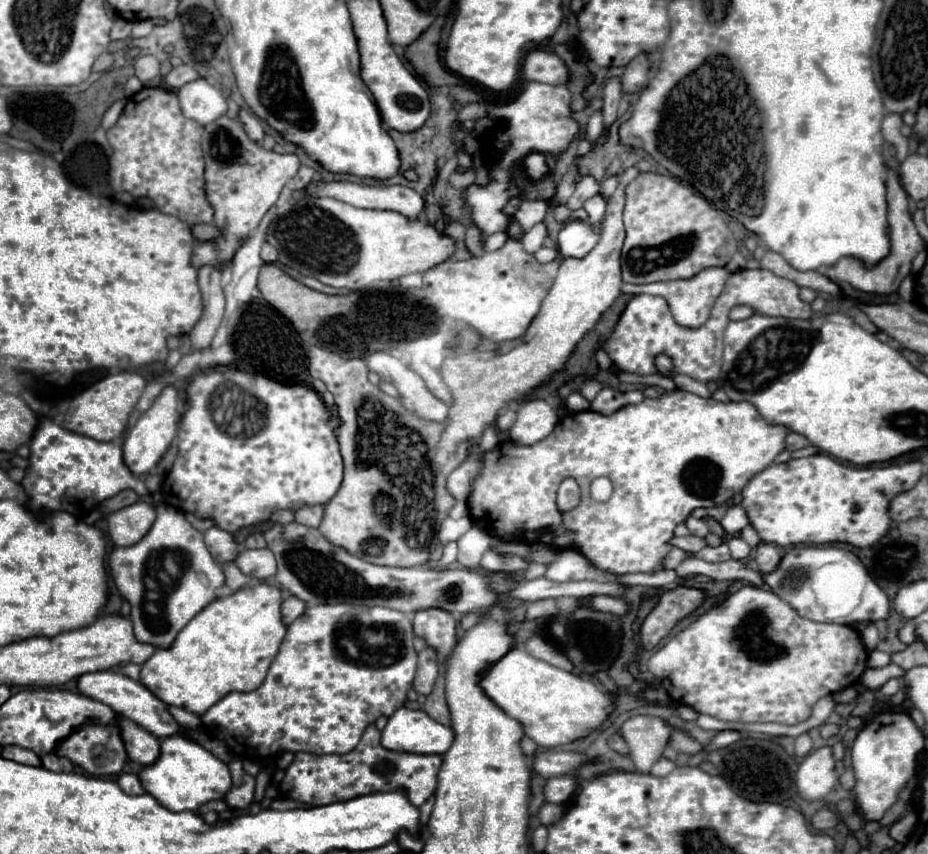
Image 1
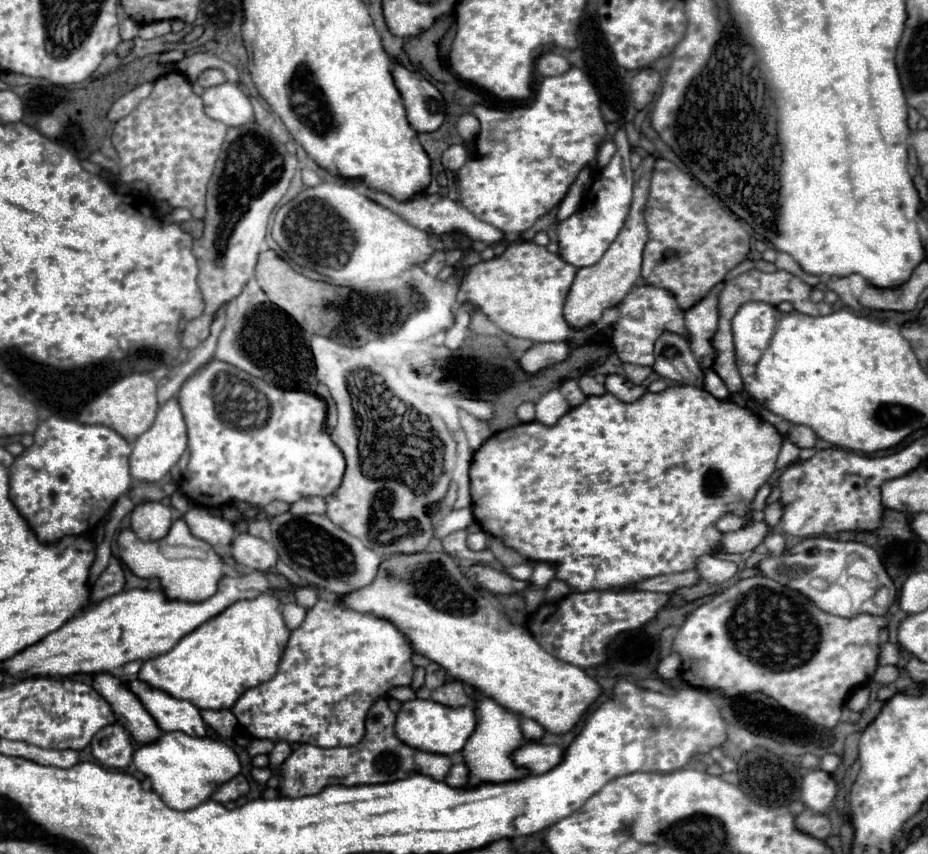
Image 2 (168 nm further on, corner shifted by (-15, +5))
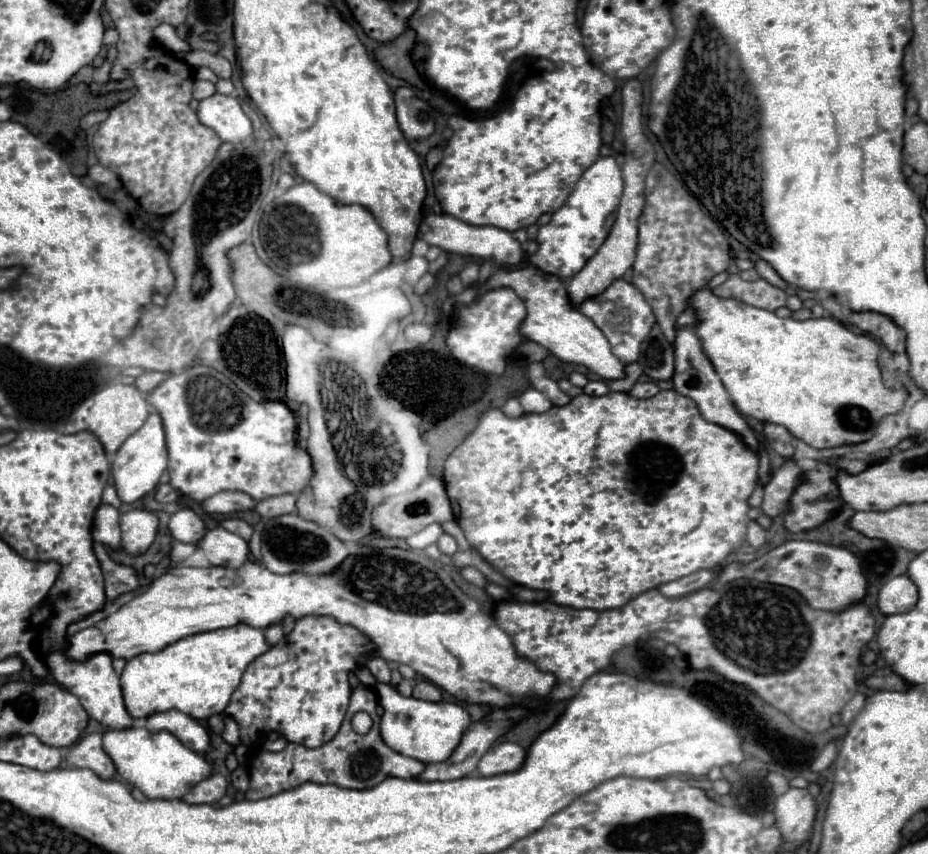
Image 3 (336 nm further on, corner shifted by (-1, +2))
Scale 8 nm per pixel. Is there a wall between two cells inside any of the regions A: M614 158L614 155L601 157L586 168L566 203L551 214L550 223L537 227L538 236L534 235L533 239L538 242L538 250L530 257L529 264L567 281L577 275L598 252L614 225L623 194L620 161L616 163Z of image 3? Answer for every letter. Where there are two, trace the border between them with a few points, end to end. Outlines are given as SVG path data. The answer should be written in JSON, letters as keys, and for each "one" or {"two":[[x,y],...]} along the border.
{"A":"one"}

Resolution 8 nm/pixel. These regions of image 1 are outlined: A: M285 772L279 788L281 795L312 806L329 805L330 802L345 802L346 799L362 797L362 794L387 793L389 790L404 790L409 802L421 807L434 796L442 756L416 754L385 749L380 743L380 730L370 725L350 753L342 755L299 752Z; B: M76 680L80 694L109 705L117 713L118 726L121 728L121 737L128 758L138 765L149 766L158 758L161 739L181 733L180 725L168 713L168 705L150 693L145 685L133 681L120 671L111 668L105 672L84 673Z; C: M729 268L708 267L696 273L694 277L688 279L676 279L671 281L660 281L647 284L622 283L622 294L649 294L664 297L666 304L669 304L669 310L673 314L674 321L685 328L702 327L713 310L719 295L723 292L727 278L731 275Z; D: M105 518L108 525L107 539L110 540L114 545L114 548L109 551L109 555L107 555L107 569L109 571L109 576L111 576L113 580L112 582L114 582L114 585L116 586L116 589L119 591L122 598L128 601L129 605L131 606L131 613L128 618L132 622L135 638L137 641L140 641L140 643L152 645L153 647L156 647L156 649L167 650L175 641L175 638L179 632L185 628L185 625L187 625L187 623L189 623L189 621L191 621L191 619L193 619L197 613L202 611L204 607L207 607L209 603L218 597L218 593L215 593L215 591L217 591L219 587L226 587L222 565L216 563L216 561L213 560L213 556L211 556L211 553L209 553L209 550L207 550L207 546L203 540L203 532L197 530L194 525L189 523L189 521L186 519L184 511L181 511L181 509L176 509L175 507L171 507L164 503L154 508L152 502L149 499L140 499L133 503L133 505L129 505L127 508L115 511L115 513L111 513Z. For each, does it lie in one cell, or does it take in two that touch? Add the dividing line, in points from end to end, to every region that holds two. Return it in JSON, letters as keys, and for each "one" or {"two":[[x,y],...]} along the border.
{"A":"one","B":{"two":[[118,716],[125,716],[134,720],[142,728],[160,739]]},"C":"one","D":{"two":[[156,508],[152,524],[139,540],[128,546],[114,546]]}}

